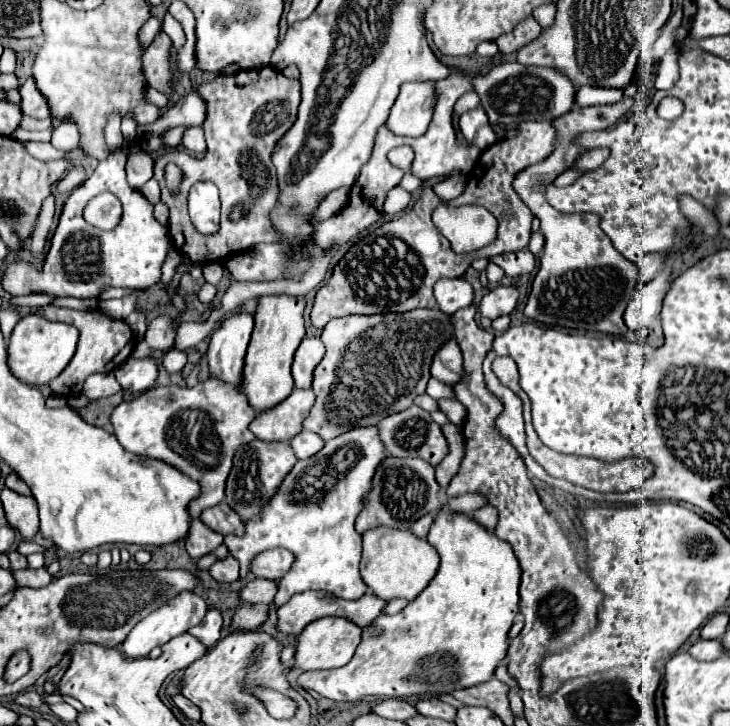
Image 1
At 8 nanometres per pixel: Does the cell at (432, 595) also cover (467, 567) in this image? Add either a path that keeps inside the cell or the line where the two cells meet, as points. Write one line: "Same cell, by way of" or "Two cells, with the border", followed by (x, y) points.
Same cell, by way of (440, 590)

